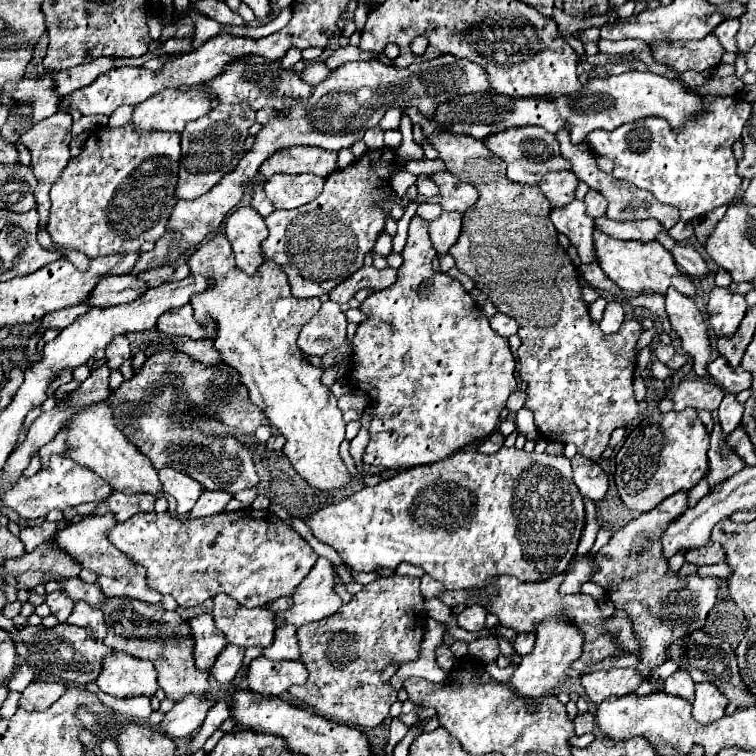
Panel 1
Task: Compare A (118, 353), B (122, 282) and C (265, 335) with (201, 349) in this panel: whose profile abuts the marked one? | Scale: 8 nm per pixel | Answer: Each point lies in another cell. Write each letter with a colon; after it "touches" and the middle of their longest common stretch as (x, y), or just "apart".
A: apart
B: apart
C: touches (217, 351)

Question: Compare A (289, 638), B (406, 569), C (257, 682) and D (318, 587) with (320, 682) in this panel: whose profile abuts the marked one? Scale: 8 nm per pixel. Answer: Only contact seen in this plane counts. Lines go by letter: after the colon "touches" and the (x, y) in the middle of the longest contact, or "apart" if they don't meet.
A: touches (298, 643)
B: touches (407, 575)
C: touches (307, 673)
D: touches (323, 618)

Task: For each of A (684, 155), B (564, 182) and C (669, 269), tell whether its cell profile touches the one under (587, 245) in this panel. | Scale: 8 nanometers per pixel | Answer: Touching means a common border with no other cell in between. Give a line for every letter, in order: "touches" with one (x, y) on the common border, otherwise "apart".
A: apart
B: touches (557, 208)
C: touches (594, 245)

